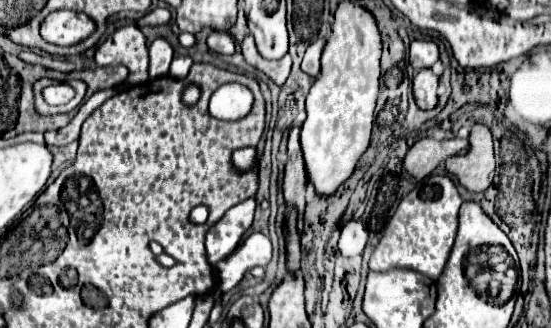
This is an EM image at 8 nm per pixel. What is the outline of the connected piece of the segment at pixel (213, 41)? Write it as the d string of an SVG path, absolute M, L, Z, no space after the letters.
M213 30L206 40L210 52L232 55L235 49L234 37L221 30Z

